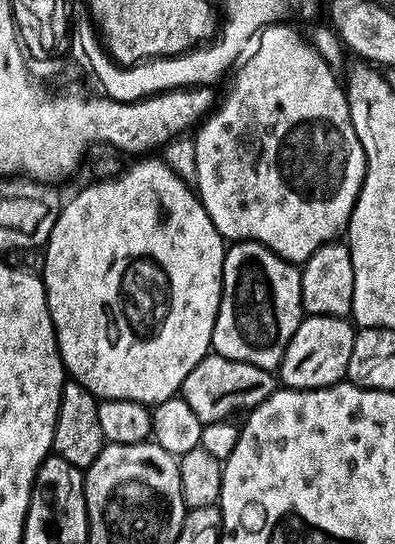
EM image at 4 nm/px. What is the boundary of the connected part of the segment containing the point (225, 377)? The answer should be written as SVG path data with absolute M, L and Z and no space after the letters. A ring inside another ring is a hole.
M209 352L202 360L198 360L197 366L190 371L190 376L186 376L179 397L184 398L186 404L190 404L190 409L198 415L200 422L222 422L236 416L232 414L238 413L239 410L253 410L277 388L278 382L273 371Z

